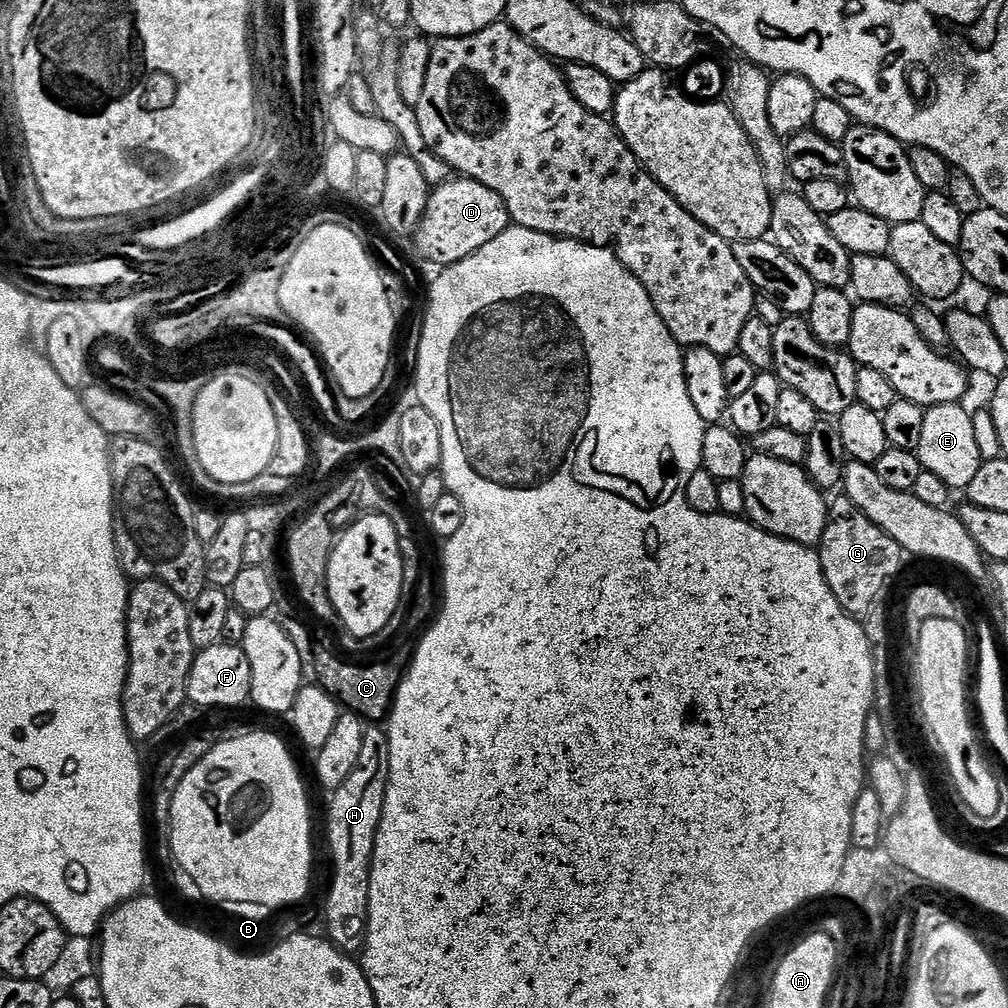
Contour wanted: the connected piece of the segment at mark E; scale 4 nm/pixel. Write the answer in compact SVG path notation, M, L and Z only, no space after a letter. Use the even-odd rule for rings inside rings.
M963 403L936 404L925 411L922 422L922 442L918 458L925 472L938 474L938 478L942 478L942 482L946 482L946 486L953 490L967 490L982 463L978 442L974 442L972 412L964 407Z

